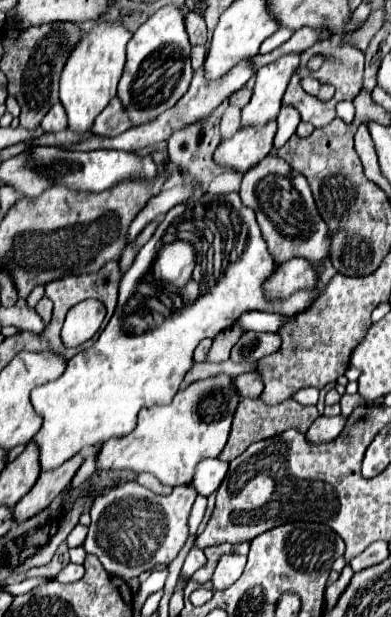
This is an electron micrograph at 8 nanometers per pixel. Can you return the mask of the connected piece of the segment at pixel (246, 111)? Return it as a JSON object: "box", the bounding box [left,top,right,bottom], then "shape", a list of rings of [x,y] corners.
{"box":[242,52,300,124],"shape":[[[290,52],[256,72],[252,100],[242,108],[242,124],[264,124],[280,112],[280,102],[286,86],[300,66],[300,52]]]}

